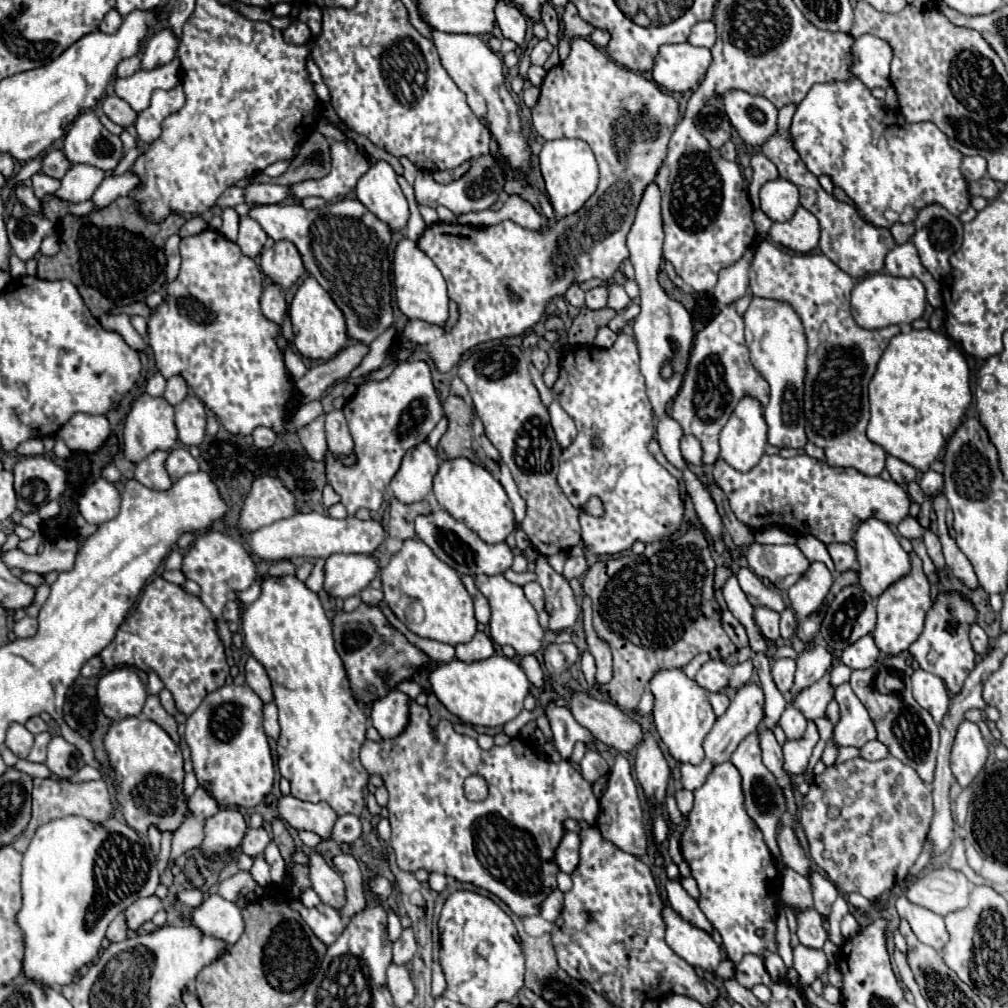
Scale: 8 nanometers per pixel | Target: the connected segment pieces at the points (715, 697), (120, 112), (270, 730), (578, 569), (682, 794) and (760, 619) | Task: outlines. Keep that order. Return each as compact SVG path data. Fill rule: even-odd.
M709 693L709 701L711 701L713 711L715 711L717 717L723 715L727 711L727 707L729 707L729 697L725 693Z
M117 95L105 97L105 101L103 101L103 113L105 113L111 121L115 121L117 125L121 125L123 129L137 119L137 113L135 113L123 99L119 99Z
M265 703L263 705L263 729L269 737L273 737L273 739L279 737L279 723L277 723L275 703Z
M569 557L565 561L565 571L563 571L563 577L565 579L573 579L573 577L583 577L585 571L587 571L587 559L585 557Z
M681 789L681 791L677 791L677 793L675 793L675 801L677 801L679 811L681 811L683 815L687 815L687 813L691 811L691 807L693 807L693 793L691 793L691 791Z
M757 607L755 609L755 623L767 641L779 639L779 613L777 611L767 609L767 607Z

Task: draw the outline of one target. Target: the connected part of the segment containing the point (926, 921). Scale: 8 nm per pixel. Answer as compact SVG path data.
M905 895L897 897L895 907L897 907L899 917L909 921L913 933L917 935L917 939L921 943L931 945L937 951L941 951L945 947L949 935L947 935L947 929L945 929L945 923L943 923L941 915L937 915L937 913L925 909L925 907L913 905L911 901L907 901Z

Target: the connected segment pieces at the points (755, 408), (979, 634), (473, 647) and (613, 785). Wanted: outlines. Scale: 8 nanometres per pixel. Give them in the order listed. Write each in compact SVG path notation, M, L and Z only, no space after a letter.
M743 397L739 401L739 405L735 407L733 415L729 417L727 425L721 429L719 435L719 457L729 463L733 469L745 473L751 467L755 467L759 463L759 459L765 453L765 445L767 445L767 423L763 419L763 407L757 399L753 397Z
M973 625L971 627L971 643L973 643L973 651L977 655L985 655L987 649L989 649L989 637L985 635L985 631L979 627L979 625Z
M477 631L471 641L455 645L455 657L461 661L477 661L487 659L491 655L493 655L493 641L483 631Z
M617 755L615 763L609 773L609 783L607 789L603 791L599 799L599 817L597 817L597 827L605 839L615 843L619 849L631 853L631 855L645 855L647 849L647 829L643 825L643 805L639 799L639 791L635 785L635 779L631 775L631 765L627 757Z

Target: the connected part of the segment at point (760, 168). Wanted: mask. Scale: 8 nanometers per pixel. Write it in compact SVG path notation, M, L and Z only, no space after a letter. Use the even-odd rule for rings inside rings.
M763 153L753 155L751 167L753 167L753 179L749 183L749 197L753 201L753 207L759 207L759 189L761 189L761 185L771 181L771 179L777 179L779 171Z

